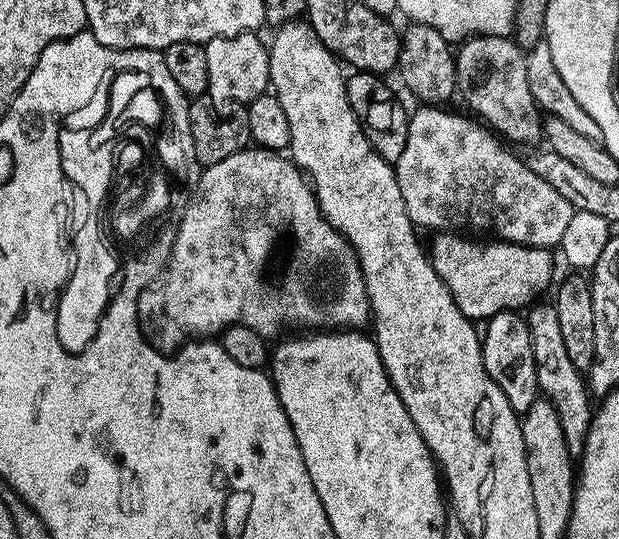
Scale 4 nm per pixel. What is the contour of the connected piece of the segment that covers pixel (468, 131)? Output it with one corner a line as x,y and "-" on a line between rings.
437,105
418,108
417,112
414,110
410,114
407,146
395,164
399,193
403,193
403,205
413,224
421,229
434,227
432,230
437,233
465,233
468,227
473,231
494,231
498,240
508,240
524,247
553,249
560,244
574,212
567,197
551,189
543,177
531,173
524,158
516,159
508,151
510,148
476,118
452,115
445,111
449,109

